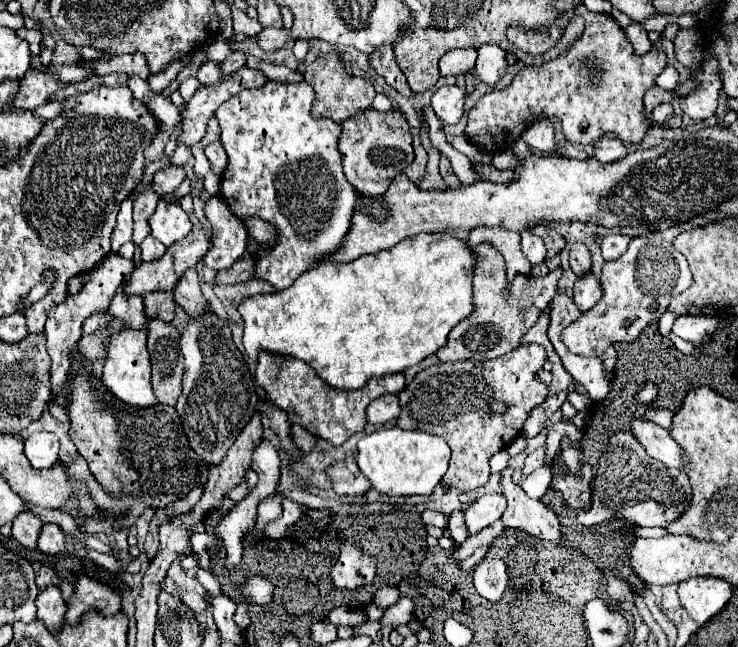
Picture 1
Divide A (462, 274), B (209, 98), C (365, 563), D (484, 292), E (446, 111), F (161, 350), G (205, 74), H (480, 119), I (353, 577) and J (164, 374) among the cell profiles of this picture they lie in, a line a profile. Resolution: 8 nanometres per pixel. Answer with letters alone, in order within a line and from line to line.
A
B
C I
D
E
F J
G
H

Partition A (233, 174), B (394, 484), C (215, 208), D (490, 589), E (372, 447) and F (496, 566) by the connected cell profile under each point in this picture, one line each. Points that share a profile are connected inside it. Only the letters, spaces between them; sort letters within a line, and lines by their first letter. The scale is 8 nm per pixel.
A
B E
C
D F

